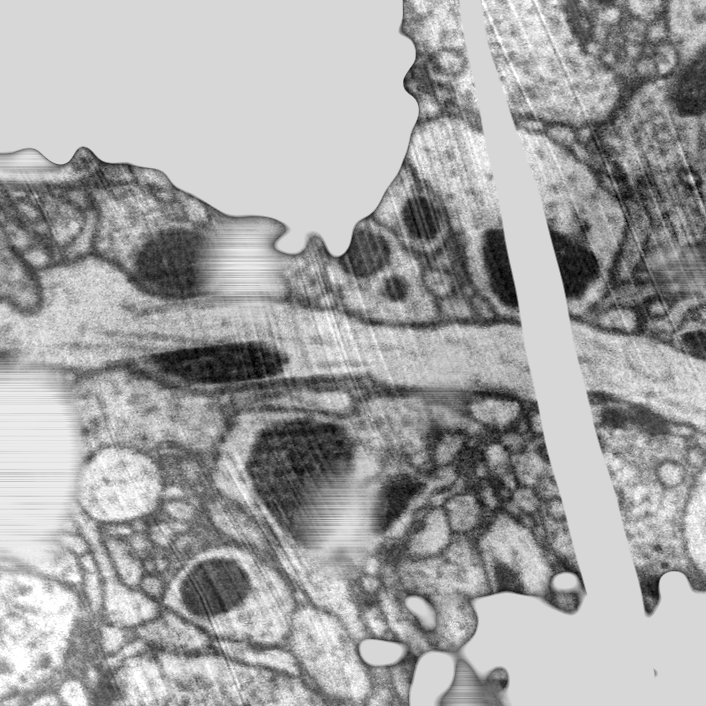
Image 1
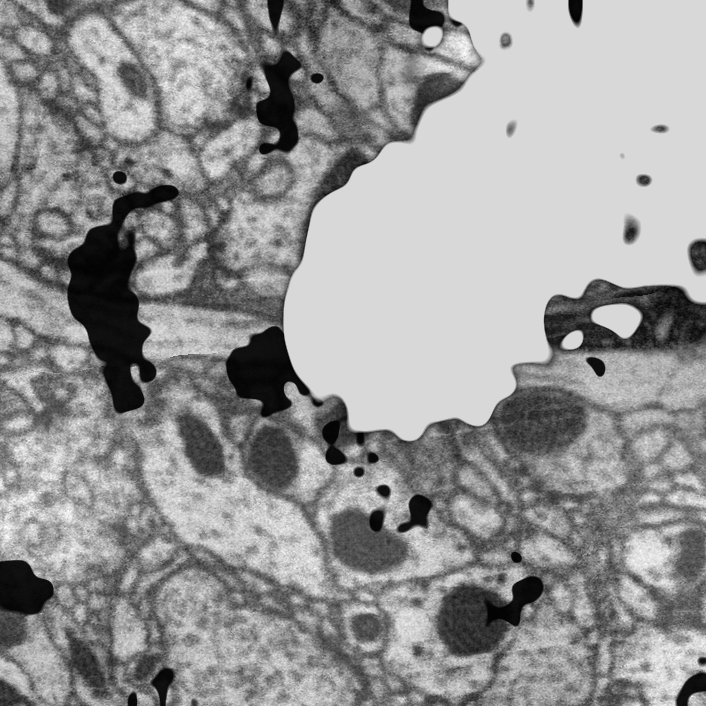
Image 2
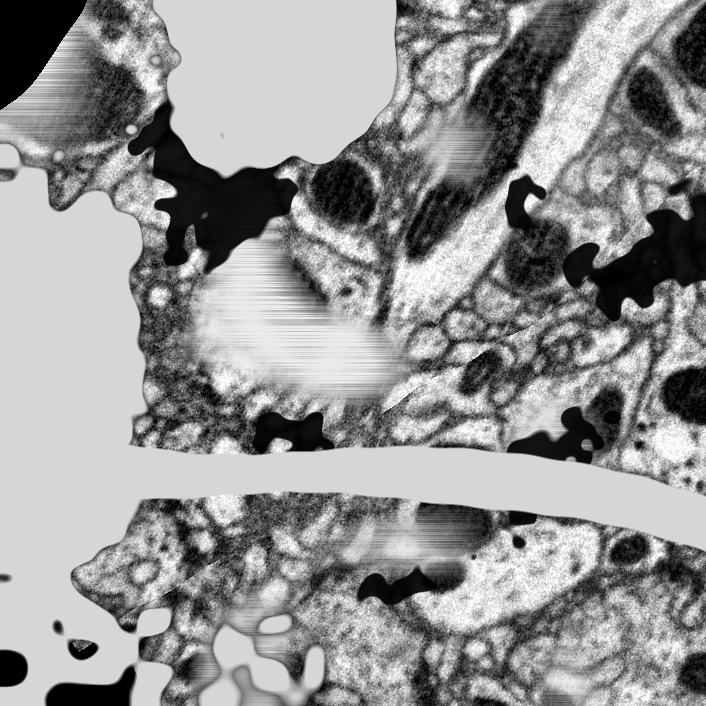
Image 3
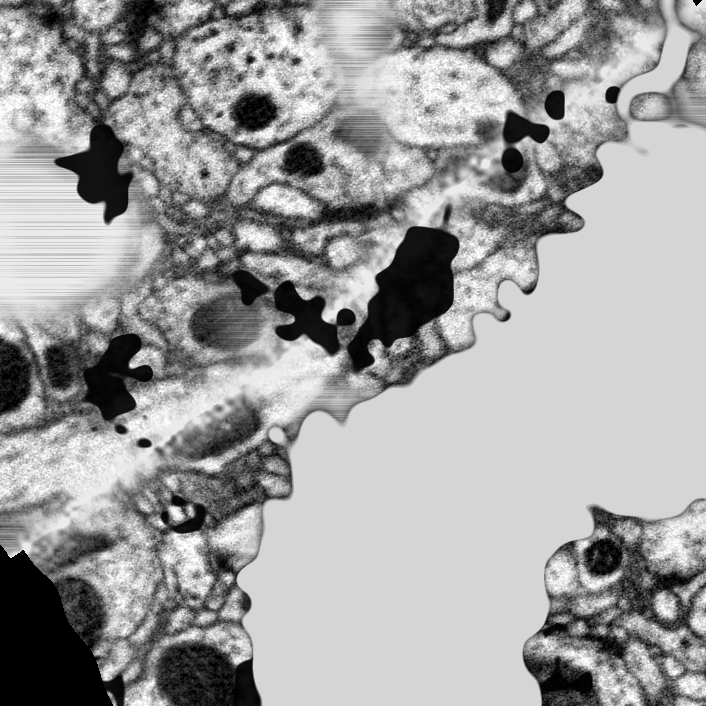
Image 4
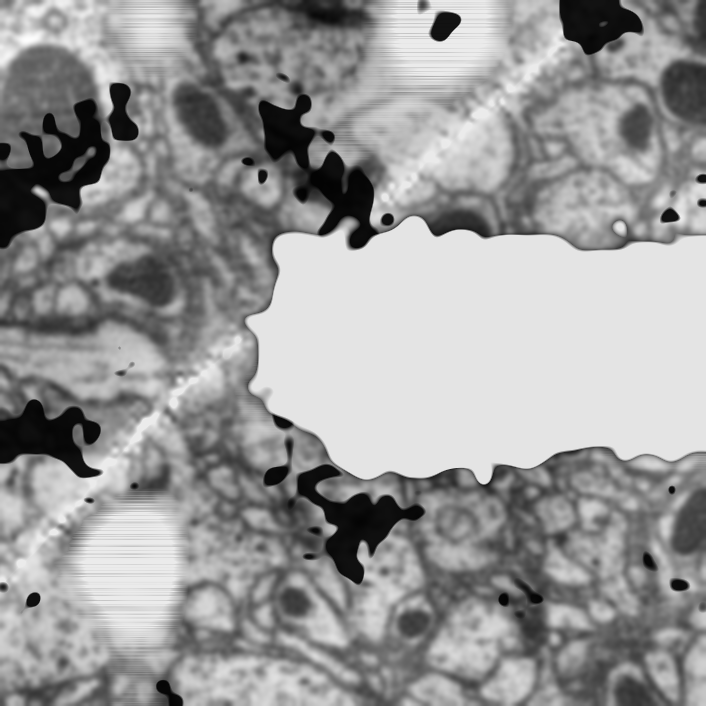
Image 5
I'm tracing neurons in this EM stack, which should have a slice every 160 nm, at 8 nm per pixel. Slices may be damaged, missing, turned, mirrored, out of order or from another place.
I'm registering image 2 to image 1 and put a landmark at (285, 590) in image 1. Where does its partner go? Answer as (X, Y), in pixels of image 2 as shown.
(387, 100)

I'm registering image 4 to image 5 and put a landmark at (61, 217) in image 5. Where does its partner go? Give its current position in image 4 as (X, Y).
(111, 305)

